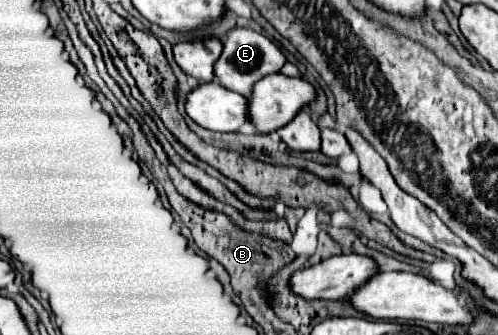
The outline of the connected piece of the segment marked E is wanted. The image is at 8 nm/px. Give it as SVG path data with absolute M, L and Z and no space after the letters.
M232 29L228 31L228 37L224 41L224 51L220 59L214 65L214 73L220 85L244 97L250 97L250 89L254 87L256 81L260 81L266 75L278 73L284 65L286 65L286 55L268 37L250 29Z

